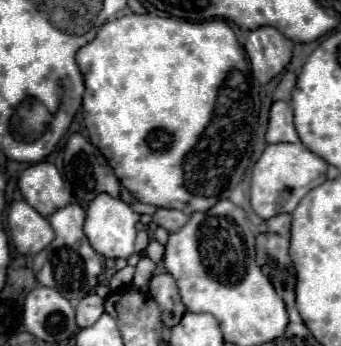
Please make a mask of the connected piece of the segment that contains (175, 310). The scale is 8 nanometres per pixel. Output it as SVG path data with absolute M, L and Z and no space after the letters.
M160 273L160 275L152 277L150 297L158 303L158 307L162 311L162 323L168 327L174 327L186 313L186 307L180 301L176 281L170 273Z

